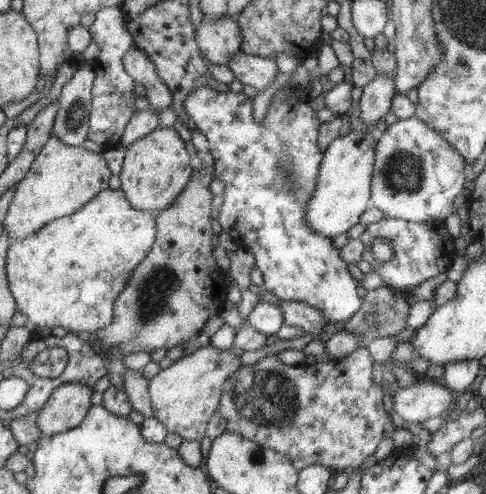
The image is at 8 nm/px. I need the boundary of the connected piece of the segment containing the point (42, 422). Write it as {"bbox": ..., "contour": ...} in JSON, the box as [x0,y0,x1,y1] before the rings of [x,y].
{"bbox":[36,383,93,436],"contour":[[[82,383],[57,386],[37,414],[36,428],[44,436],[64,433],[79,426],[92,406],[93,389]]]}

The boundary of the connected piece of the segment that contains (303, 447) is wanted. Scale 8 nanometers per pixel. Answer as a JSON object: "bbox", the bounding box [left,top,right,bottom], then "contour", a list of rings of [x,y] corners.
{"bbox":[218,346,397,473],"contour":[[[362,346],[341,358],[311,365],[304,362],[290,366],[274,353],[254,365],[242,364],[224,381],[218,410],[226,422],[226,431],[284,455],[296,471],[314,464],[333,473],[343,472],[346,468],[358,469],[367,457],[374,455],[384,438],[393,440],[397,429],[384,411],[382,390],[385,385],[372,381],[373,363],[370,351]]]}

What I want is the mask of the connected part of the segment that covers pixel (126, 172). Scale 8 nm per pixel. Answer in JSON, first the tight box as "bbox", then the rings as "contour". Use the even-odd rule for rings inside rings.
{"bbox":[119,127,194,214],"contour":[[[158,127],[127,147],[119,176],[121,191],[132,208],[156,214],[174,204],[194,172],[184,141],[174,128]]]}

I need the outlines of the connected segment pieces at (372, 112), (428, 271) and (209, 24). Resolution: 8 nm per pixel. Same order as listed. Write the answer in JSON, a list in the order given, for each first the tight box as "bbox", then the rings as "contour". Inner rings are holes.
[{"bbox":[360,74,395,126],"contour":[[[377,74],[365,88],[360,98],[360,118],[364,126],[382,125],[383,119],[391,109],[395,97],[395,84],[388,76]]]},{"bbox":[359,217,456,294],"contour":[[[384,217],[380,222],[368,225],[359,238],[363,242],[363,260],[367,260],[372,270],[382,277],[384,287],[392,289],[395,293],[405,294],[414,286],[446,272],[451,260],[456,256],[454,240],[443,222],[430,221],[426,224],[416,224]],[[377,238],[385,238],[391,242],[393,255],[386,262],[376,260],[373,255],[372,245]]]},{"bbox":[195,18,242,65],"contour":[[[232,18],[202,20],[195,28],[195,39],[201,56],[212,64],[227,65],[241,50],[242,33]]]}]

